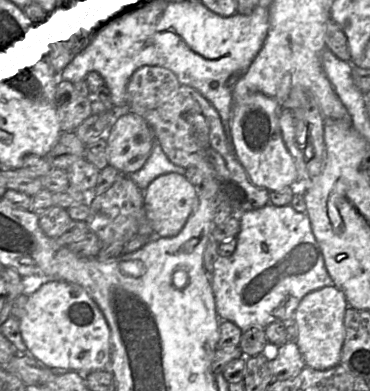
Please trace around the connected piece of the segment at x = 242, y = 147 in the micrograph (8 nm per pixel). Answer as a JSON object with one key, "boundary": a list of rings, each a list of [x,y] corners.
{"boundary":[[[251,93],[243,100],[236,100],[231,109],[230,136],[235,154],[250,181],[269,192],[294,186],[297,180],[296,163],[283,140],[279,117],[281,107],[272,97]]]}

